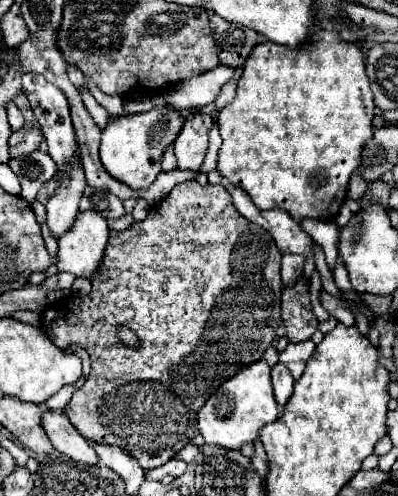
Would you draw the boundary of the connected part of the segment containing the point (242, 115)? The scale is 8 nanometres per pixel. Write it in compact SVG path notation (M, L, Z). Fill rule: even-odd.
M321 29L301 49L263 41L245 61L235 99L219 113L223 145L217 171L243 189L259 209L285 209L299 223L303 219L333 221L347 197L349 177L361 163L365 143L373 139L373 93L365 73L363 53L337 33Z

